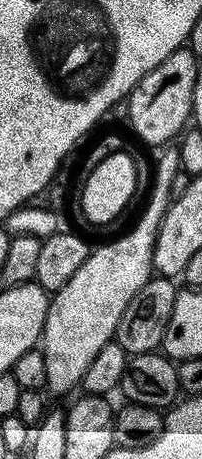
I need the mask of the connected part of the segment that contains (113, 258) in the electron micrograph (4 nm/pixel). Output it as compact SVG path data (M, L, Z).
M169 151L158 152L161 154L157 157L157 169L153 179L151 197L145 214L137 221L137 226L130 233L125 233L122 237L117 237L114 241L99 246L98 249L96 246L83 263L83 267L79 267L79 271L75 271L75 275L71 275L71 279L63 288L52 294L43 334L43 352L47 363L45 383L50 394L52 394L51 392L69 393L76 385L78 388L84 382L85 373L91 367L95 355L99 355L99 351L103 351L103 347L116 338L117 328L121 326L121 321L125 318L130 303L137 298L137 292L151 279L151 274L154 272L153 244L157 242L157 230L161 228L162 219L171 207L173 197L171 191L175 177L181 171L180 154L175 151L173 153L165 152Z

